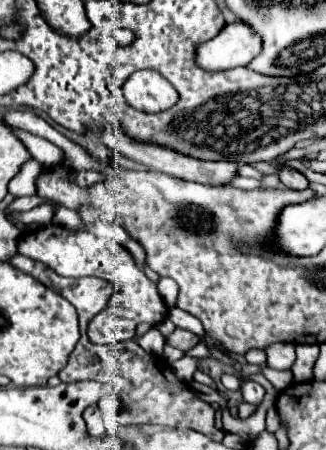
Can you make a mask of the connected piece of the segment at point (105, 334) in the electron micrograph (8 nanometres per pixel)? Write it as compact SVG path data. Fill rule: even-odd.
M44 225L42 229L38 231L28 231L28 233L22 233L20 239L18 239L18 253L34 259L34 261L40 261L44 265L48 265L50 269L54 269L58 275L64 275L64 277L84 277L84 275L90 275L90 277L98 277L98 279L104 279L104 281L110 281L114 285L114 293L108 301L108 305L102 309L102 313L98 313L92 323L90 323L90 329L88 329L88 337L94 345L112 345L112 343L124 343L126 339L132 339L136 335L136 327L138 323L146 321L146 323L160 323L166 319L166 315L174 321L176 327L182 327L190 333L197 335L199 339L202 339L194 348L187 351L187 356L184 355L180 361L172 363L172 371L174 375L184 381L184 383L192 383L192 373L196 369L196 359L206 359L211 357L208 345L205 342L202 323L174 307L174 309L166 309L166 303L162 301L158 289L156 289L156 283L150 281L144 271L140 271L136 267L136 261L134 257L118 243L114 241L108 241L108 239L100 239L96 237L94 233L90 231L82 231L82 229L68 229L68 227L60 227L60 225Z

